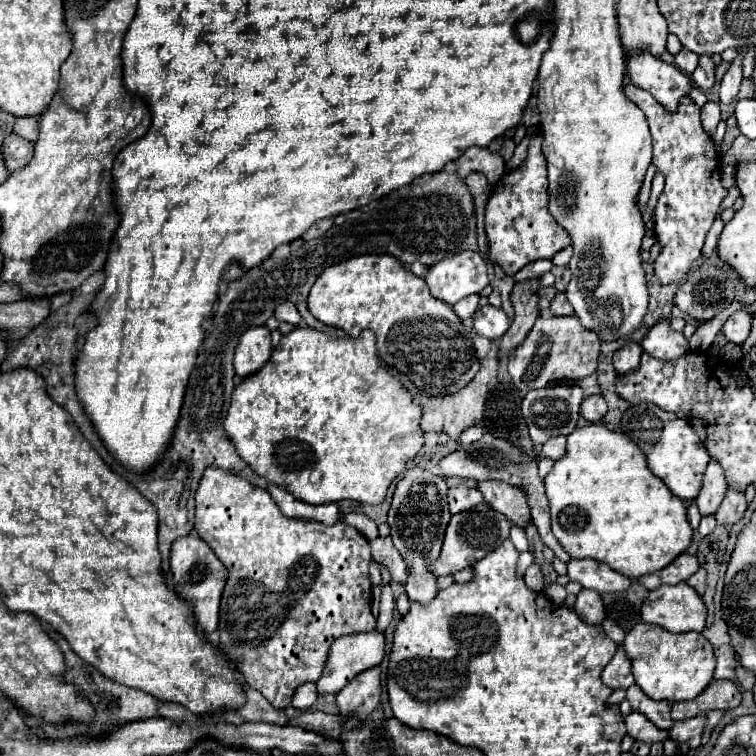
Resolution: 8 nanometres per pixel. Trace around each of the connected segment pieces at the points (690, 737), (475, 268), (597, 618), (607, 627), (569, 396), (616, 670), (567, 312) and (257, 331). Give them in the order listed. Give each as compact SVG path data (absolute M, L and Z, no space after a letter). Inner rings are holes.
M695 716L695 718L683 720L683 722L675 722L673 728L669 730L669 734L675 742L687 742L691 748L697 748L703 738L705 720L707 720L707 716Z
M467 250L431 266L425 282L435 298L453 306L465 296L481 294L481 290L489 284L489 278L483 256Z
M583 588L577 594L575 612L585 624L601 624L605 620L605 608L603 608L603 600L599 602L599 592Z
M605 620L603 624L603 630L605 630L605 634L615 642L615 644L621 644L623 642L623 638L625 638L625 632L615 624L615 622L611 622L611 620Z
M573 382L551 384L545 388L527 392L527 396L523 398L523 416L527 420L531 440L537 444L545 444L553 436L569 436L577 428L577 422L581 418L579 416L581 400L583 400L583 390Z
M619 646L619 650L615 652L613 660L605 666L603 670L603 682L611 688L629 688L635 680L633 680L633 670L631 670L631 660L627 654L623 654L625 650Z
M559 292L559 294L553 298L553 302L551 302L551 312L553 312L555 316L571 316L571 314L573 314L573 308L569 306L567 296L565 296L563 292Z
M265 326L247 330L235 350L235 372L239 378L247 378L261 370L271 358L271 332Z

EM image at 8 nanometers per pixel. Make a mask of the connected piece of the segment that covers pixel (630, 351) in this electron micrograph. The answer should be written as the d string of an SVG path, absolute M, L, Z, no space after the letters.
M627 342L625 346L621 346L619 350L613 352L613 366L619 374L627 374L633 372L639 366L643 348L637 342Z

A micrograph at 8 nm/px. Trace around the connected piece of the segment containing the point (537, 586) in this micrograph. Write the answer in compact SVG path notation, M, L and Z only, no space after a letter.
M531 564L525 572L525 584L535 590L535 592L541 592L543 590L543 574L541 574L541 568L537 564Z

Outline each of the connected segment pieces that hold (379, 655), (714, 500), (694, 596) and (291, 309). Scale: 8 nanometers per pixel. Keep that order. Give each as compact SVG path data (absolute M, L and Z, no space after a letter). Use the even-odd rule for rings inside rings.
M377 628L335 640L327 670L323 670L323 678L317 682L319 694L337 694L359 672L381 664L383 656L385 636Z
M711 460L711 466L707 466L707 474L703 480L703 490L699 492L699 500L697 500L701 516L713 516L721 506L725 494L727 494L725 474L723 470L719 470L719 464Z
M683 582L675 586L659 586L659 590L649 592L641 618L643 622L659 624L675 634L691 630L701 632L705 628L707 608L703 598Z
M283 302L283 304L277 308L275 318L277 318L279 322L289 322L289 324L293 324L293 326L299 326L299 322L301 322L301 316L299 316L299 312L295 310L295 306L291 306L291 302Z

